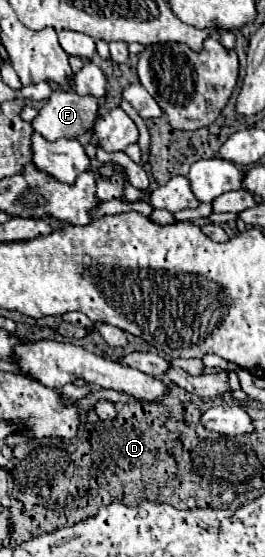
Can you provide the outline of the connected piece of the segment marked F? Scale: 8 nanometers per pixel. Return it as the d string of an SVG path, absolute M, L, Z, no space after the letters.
M56 90L30 122L32 130L54 142L58 138L78 138L88 132L98 116L98 100L72 90Z

